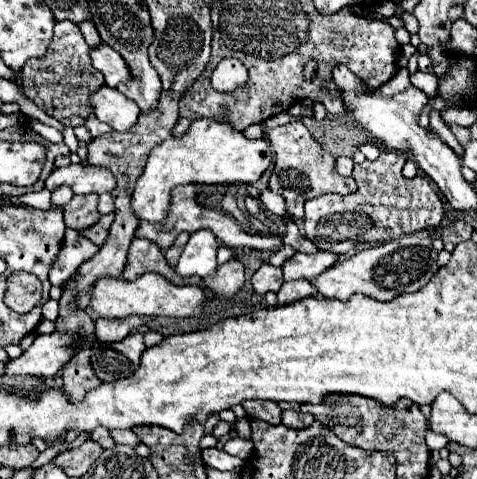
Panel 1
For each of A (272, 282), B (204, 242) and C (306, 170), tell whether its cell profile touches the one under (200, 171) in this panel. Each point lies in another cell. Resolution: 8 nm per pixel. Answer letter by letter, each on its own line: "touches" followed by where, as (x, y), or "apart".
A: apart
B: apart
C: touches (271, 148)

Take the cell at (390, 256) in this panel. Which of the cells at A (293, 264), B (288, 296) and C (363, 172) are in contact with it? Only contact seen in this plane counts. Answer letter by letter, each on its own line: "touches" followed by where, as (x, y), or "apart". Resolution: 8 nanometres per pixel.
A: touches (323, 271)
B: touches (314, 286)
C: touches (389, 240)

